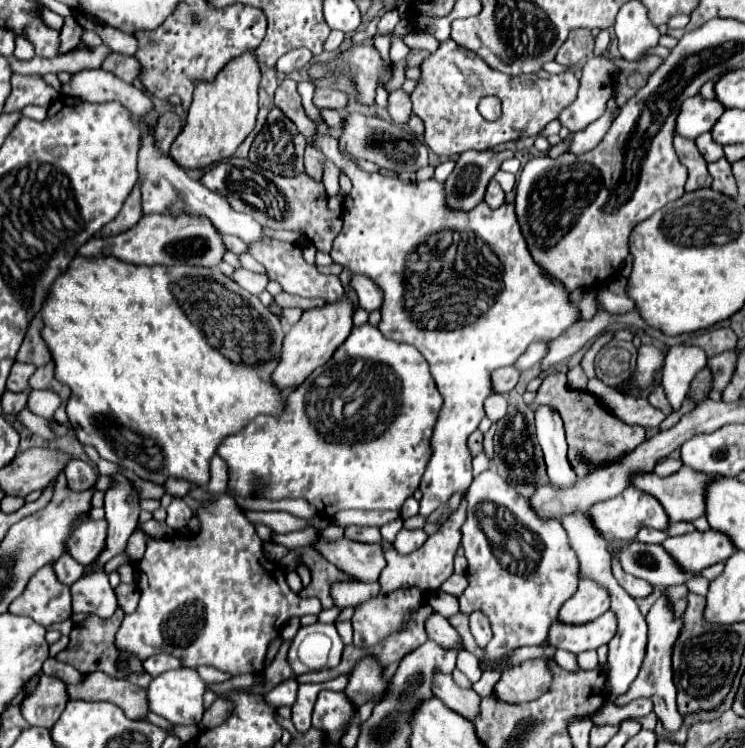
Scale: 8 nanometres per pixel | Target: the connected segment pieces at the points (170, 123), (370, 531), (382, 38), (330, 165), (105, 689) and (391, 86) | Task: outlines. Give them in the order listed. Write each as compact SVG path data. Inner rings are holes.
M172 112L164 114L158 118L158 126L156 126L156 144L160 146L162 152L168 152L170 144L174 142L174 138L178 136L180 132L180 118Z
M346 526L346 538L354 542L364 542L364 544L376 544L382 540L380 530L370 526Z
M392 32L390 34L374 34L374 46L380 50L382 58L390 64L390 58L388 58L388 52L390 52L390 44L392 44Z
M324 160L324 188L328 192L328 196L336 196L338 194L338 168L332 160Z
M88 674L84 686L68 686L70 698L86 698L86 700L104 700L124 708L128 718L146 720L150 708L146 690L134 686L128 680L116 680L106 674Z
M406 58L404 60L400 60L400 62L396 62L394 66L392 66L392 70L394 70L394 76L392 76L392 82L388 82L388 90L396 90L396 88L400 88L404 82L406 82Z

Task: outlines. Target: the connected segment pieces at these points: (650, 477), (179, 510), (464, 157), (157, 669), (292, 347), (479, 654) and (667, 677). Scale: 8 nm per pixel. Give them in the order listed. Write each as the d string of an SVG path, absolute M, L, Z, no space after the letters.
M682 466L676 474L668 476L668 478L660 478L656 474L640 474L632 480L632 484L636 488L644 488L644 492L656 496L660 500L660 504L664 506L664 510L668 512L670 520L676 522L676 520L696 520L700 516L706 516L706 490L710 486L710 482L714 482L718 476L716 474L704 474L704 472L698 472L698 470L692 470L688 466Z
M174 498L172 504L168 506L168 518L166 518L166 524L172 528L172 530L180 530L184 528L190 518L194 516L194 510L182 500L182 498Z
M468 150L460 154L454 172L446 180L448 204L454 208L470 210L478 202L482 202L488 182L500 170L500 164L512 156L514 156L512 150L502 152Z
M156 654L144 662L144 670L152 676L158 676L162 672L176 670L176 668L182 668L182 662L170 654Z
M348 294L340 296L336 302L328 302L324 306L304 310L302 318L294 326L290 326L290 330L284 338L282 360L280 360L280 366L274 370L272 380L284 388L300 386L304 382L304 378L312 370L316 370L318 366L328 362L332 358L332 354L336 352L336 348L348 338L350 330L354 328L352 316L354 316L354 304L348 298Z
M458 612L458 614L450 616L448 620L450 620L452 626L460 632L460 636L462 636L462 640L464 640L464 646L468 646L468 652L472 652L478 660L482 660L482 658L484 658L484 650L476 644L474 636L472 636L472 632L470 632L470 626L468 626L468 614Z
M658 598L654 602L654 606L650 608L648 616L646 616L646 622L648 622L648 646L646 646L646 658L642 662L642 668L640 668L640 674L636 678L636 682L632 684L632 690L628 690L628 694L624 696L624 702L616 702L618 706L624 706L628 704L630 700L634 698L650 698L654 702L654 714L662 720L664 724L664 730L666 732L676 732L682 724L682 716L680 712L676 710L676 686L674 686L674 680L672 680L672 644L676 642L678 634L680 634L680 628L682 628L682 620L676 620L672 610L668 610L668 602L664 602L664 598Z

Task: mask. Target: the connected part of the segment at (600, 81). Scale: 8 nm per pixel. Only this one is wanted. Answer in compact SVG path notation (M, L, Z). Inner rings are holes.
M590 58L582 68L576 100L568 104L558 116L560 124L566 126L570 132L578 132L600 118L606 110L606 100L612 98L614 72L616 68L606 58Z

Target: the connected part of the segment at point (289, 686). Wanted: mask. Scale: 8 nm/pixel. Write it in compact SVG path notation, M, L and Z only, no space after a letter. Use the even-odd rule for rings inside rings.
M282 680L274 690L270 690L266 694L266 700L272 704L272 706L282 706L282 704L288 704L292 706L294 700L296 700L296 690L298 690L298 682L296 680Z

